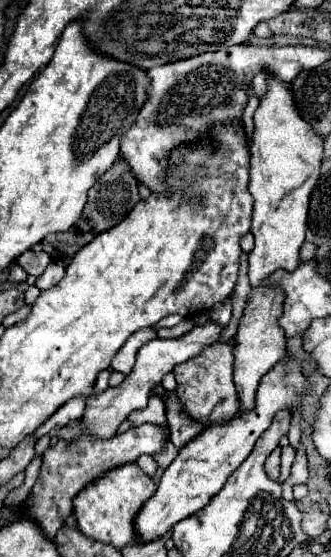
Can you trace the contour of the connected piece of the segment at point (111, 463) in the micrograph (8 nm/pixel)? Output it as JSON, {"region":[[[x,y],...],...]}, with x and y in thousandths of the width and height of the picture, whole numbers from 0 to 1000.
{"region":[[[438,759],[426,767],[390,767],[378,777],[353,777],[335,788],[299,788],[275,777],[245,777],[221,792],[172,792],[172,799],[154,799],[130,813],[130,835],[112,867],[100,871],[100,910],[88,910],[79,928],[106,928],[118,943],[130,943],[130,953],[142,964],[166,964],[172,953],[190,946],[196,932],[221,921],[221,896],[257,878],[263,871],[287,867],[299,856],[311,856],[323,846],[408,831],[426,817],[468,817],[480,806],[492,806],[498,792],[511,792],[511,770],[498,763],[462,763]]]}

